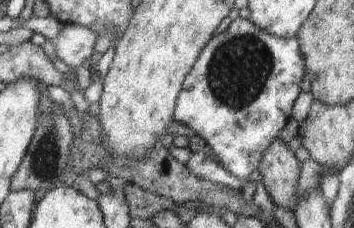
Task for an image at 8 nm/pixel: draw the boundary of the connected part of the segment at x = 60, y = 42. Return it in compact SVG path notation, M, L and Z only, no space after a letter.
M65 24L65 29L61 29L59 37L53 41L55 53L69 67L88 64L95 51L97 38L93 29L87 29L83 25Z

